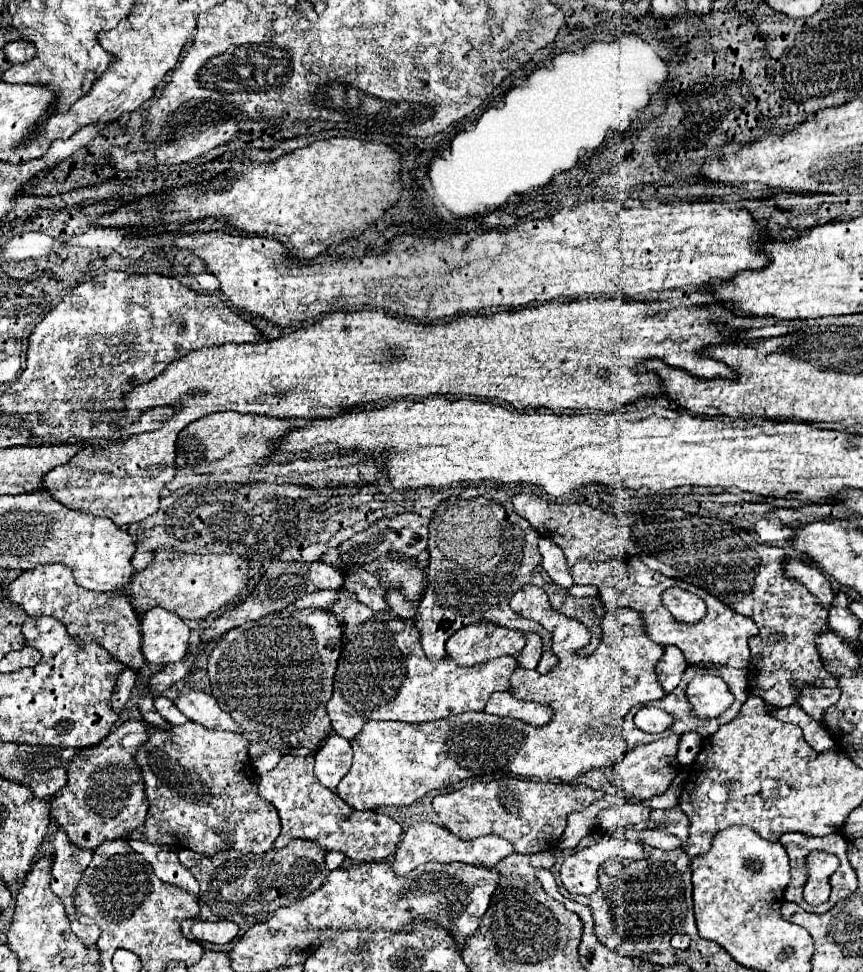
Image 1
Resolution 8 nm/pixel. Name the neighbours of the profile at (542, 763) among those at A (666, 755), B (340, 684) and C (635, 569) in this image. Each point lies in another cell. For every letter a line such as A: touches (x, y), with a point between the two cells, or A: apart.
A: touches (623, 759)
B: touches (414, 723)
C: touches (641, 623)

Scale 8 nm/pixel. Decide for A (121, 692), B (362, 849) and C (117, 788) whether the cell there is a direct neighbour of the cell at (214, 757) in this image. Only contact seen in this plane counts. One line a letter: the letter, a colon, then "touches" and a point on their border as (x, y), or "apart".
A: apart
B: touches (274, 807)
C: touches (143, 782)

